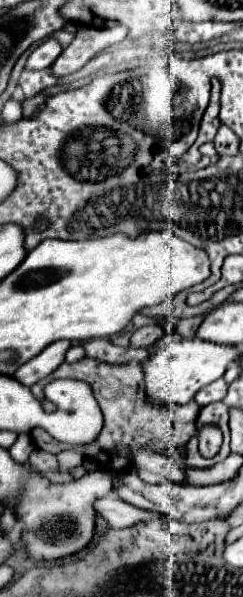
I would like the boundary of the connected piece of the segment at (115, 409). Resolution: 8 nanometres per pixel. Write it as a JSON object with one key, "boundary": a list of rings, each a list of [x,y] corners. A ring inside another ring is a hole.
{"boundary":[[[84,358],[76,364],[60,364],[58,370],[54,370],[50,376],[46,376],[44,380],[36,382],[32,386],[32,394],[42,402],[43,407],[47,411],[55,410],[55,406],[49,403],[44,397],[44,386],[48,384],[48,380],[56,380],[56,378],[76,378],[76,380],[90,380],[94,396],[102,408],[104,414],[104,428],[100,432],[100,436],[96,438],[94,444],[86,446],[76,446],[77,452],[86,456],[88,460],[100,462],[100,465],[119,472],[131,467],[132,457],[136,451],[142,449],[155,453],[161,453],[170,448],[170,446],[180,446],[186,444],[190,438],[196,436],[201,442],[201,454],[205,458],[215,456],[221,448],[223,437],[221,430],[213,424],[205,425],[198,428],[198,412],[200,408],[196,408],[196,402],[188,402],[184,406],[172,404],[172,406],[152,406],[144,400],[144,396],[140,394],[140,380],[142,380],[142,366],[140,362],[132,362],[132,364],[100,364],[100,360],[90,360]]]}

